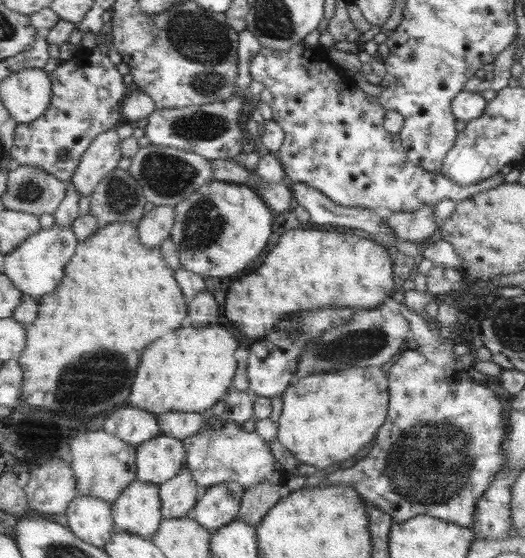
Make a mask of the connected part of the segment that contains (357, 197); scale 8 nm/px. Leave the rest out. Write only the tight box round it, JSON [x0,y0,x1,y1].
[251,40,504,218]

